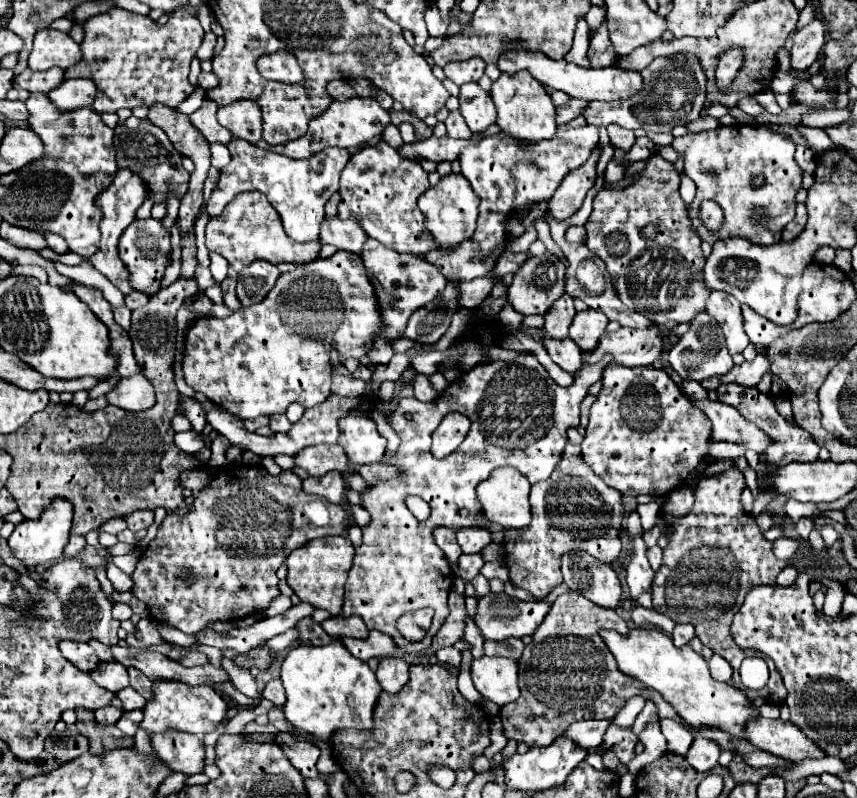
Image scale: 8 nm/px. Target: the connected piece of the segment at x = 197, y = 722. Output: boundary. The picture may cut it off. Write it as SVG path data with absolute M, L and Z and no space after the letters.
M154 680L152 692L154 696L152 700L146 702L142 710L144 720L140 722L140 728L144 728L148 734L166 732L168 728L180 730L180 732L206 734L206 732L212 732L228 712L226 700L212 686L188 686L176 680Z

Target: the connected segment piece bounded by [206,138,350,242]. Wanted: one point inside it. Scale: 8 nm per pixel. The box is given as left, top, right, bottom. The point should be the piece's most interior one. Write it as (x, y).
(298, 189)

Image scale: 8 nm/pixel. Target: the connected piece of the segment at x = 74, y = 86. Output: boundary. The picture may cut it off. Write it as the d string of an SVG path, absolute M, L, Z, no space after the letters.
M64 80L60 88L48 92L50 102L60 110L76 110L82 106L90 106L94 100L94 84L92 80Z

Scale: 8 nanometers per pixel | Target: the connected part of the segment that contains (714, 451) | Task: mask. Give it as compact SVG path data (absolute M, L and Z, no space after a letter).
M712 442L710 444L710 456L716 460L724 460L724 458L738 458L744 456L746 448L742 444L734 444L734 442Z

